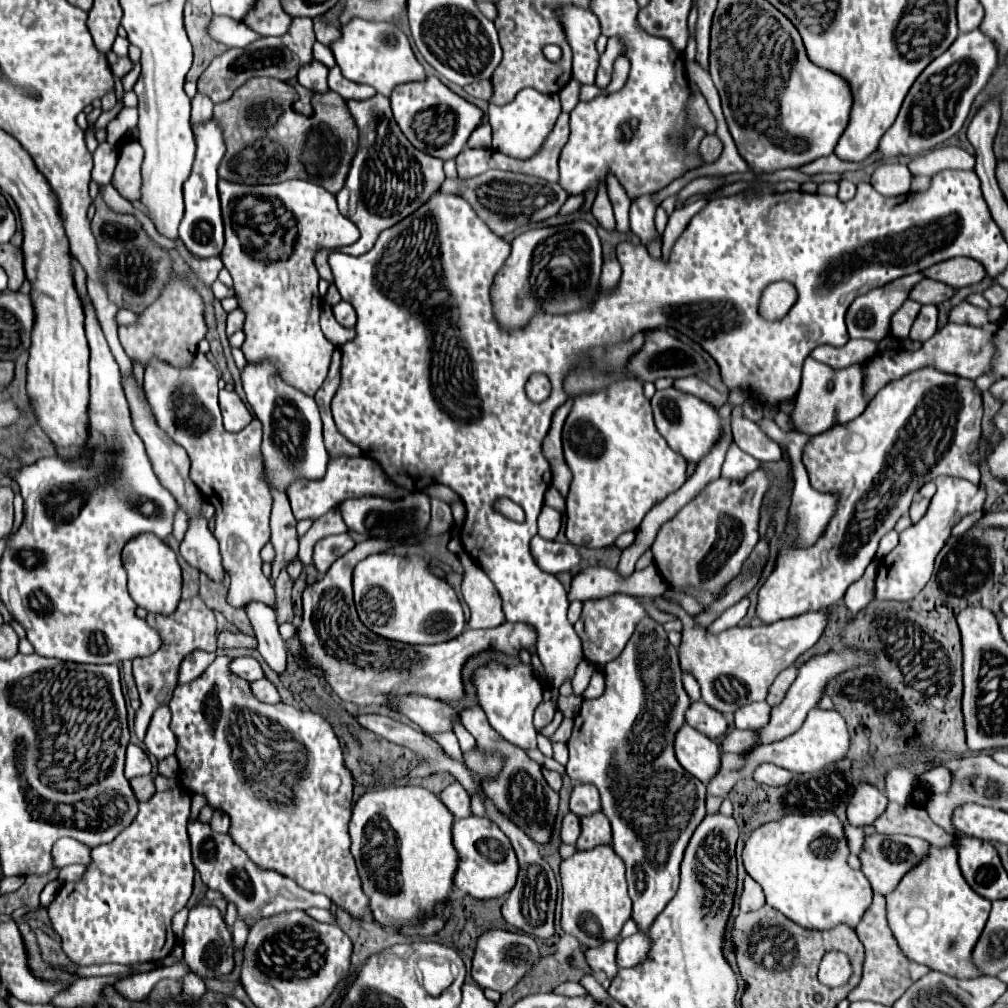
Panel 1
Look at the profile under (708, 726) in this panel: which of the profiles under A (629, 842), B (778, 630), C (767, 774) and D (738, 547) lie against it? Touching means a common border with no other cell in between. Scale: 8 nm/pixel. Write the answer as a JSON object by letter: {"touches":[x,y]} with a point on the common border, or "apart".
{"A":{"touches":[685,712]},"B":{"touches":[711,707]},"C":"apart","D":"apart"}

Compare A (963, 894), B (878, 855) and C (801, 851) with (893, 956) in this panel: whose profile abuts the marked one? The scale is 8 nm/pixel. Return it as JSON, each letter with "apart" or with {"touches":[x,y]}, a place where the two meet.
{"A":{"touches":[897,942]},"B":{"touches":[878,893]},"C":{"touches":[865,911]}}

